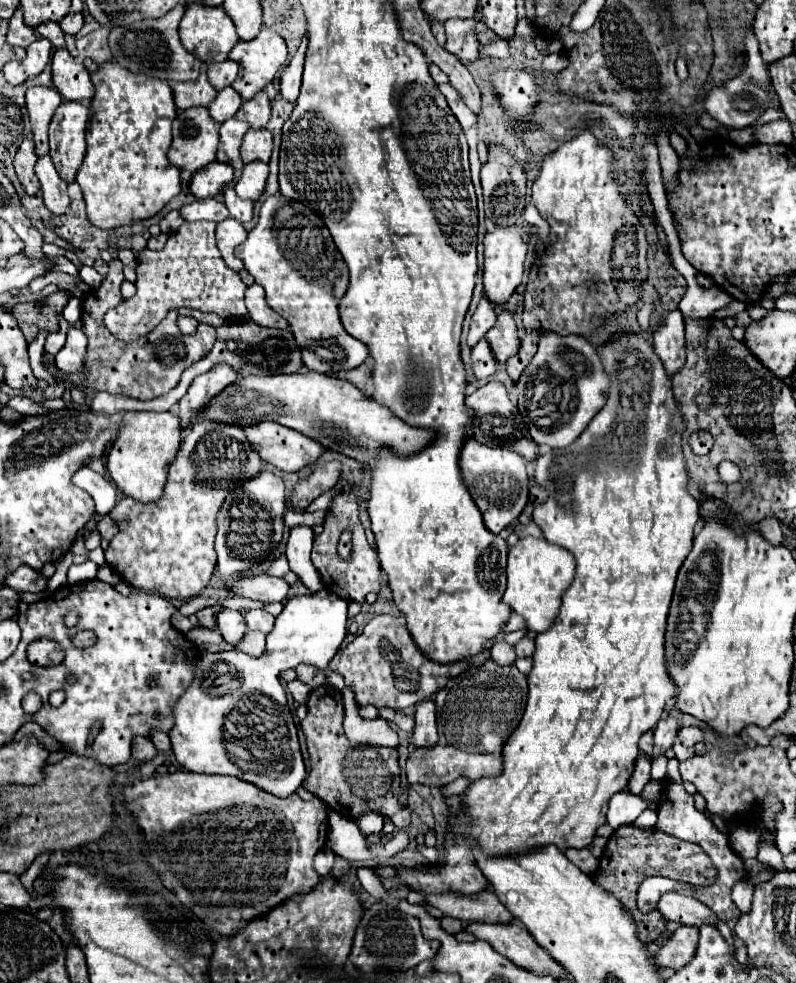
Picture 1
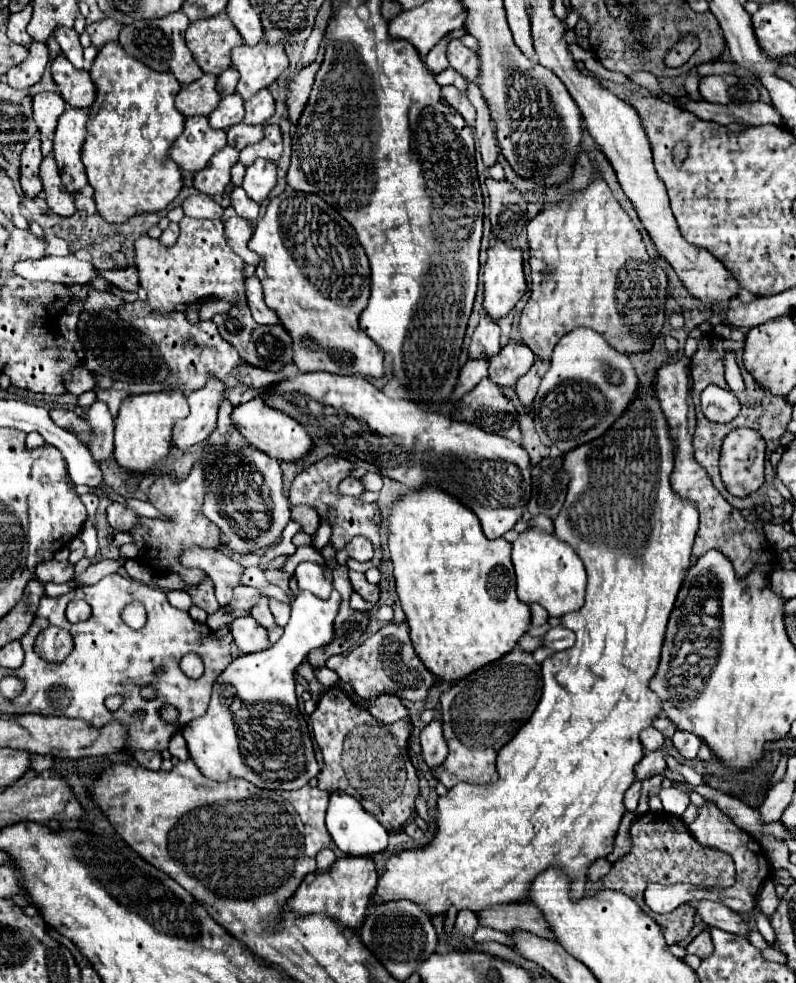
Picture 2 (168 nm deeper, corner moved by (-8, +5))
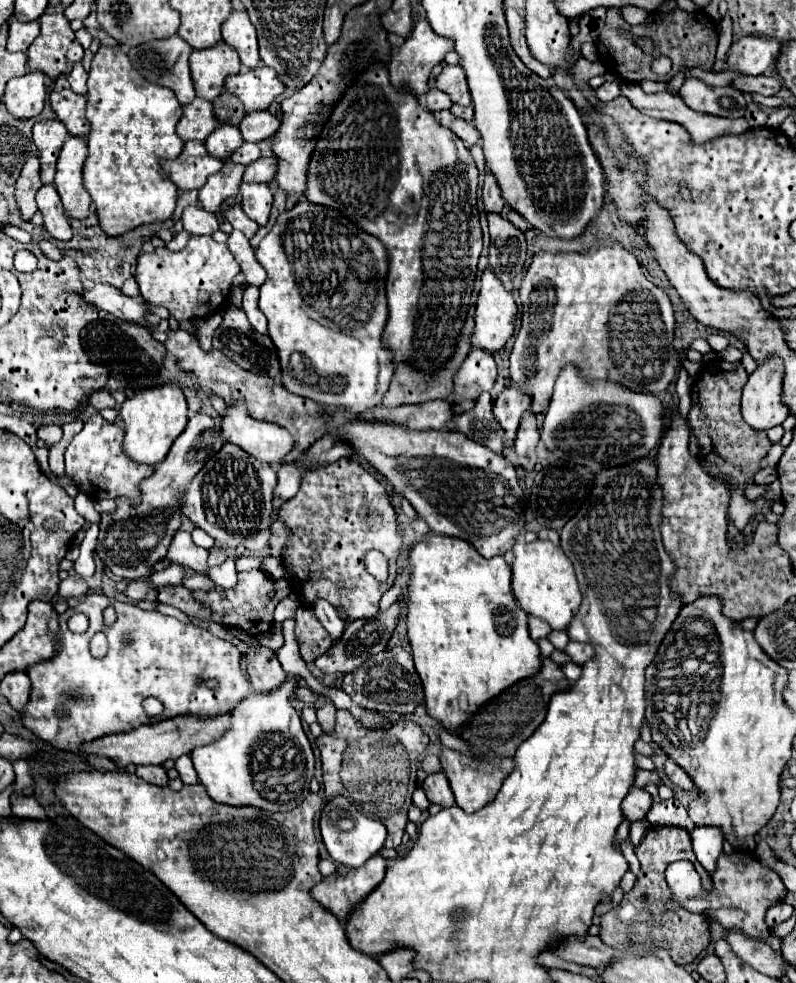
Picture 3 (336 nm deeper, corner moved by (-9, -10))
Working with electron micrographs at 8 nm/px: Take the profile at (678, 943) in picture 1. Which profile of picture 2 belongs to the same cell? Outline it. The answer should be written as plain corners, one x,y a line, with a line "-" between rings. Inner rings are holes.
702,931
702,933
700,933
700,935
686,947
686,951
688,951
688,955
698,955
700,959
710,957
710,953
714,951
710,933
708,933
708,931

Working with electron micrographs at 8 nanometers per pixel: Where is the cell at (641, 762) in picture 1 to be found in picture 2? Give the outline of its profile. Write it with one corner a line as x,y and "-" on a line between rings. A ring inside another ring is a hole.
636,781
636,783
626,791
626,795
624,795
624,805
626,805
628,811
636,811
636,807
638,807
638,797
640,797
640,783

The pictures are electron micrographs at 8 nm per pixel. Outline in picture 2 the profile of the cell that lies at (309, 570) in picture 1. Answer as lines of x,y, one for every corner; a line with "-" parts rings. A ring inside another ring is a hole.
300,563
296,567
296,579
298,579
298,589
310,591
316,597
330,597
332,585
324,577
324,567
316,563

